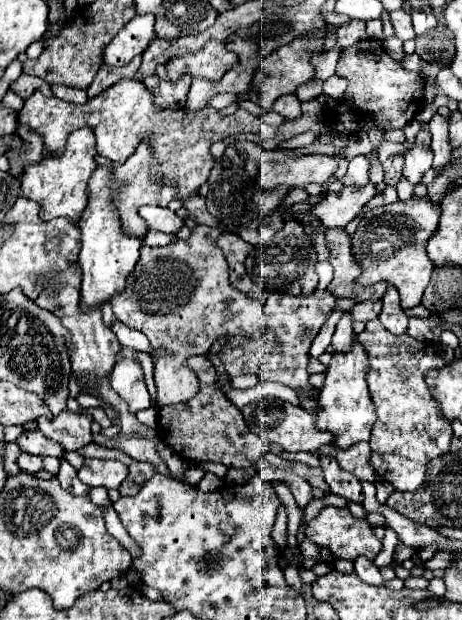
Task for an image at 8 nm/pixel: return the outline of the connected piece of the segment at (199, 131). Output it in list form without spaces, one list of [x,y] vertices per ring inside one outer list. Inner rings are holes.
[[[120,79],[98,97],[88,99],[84,105],[34,93],[26,99],[22,111],[18,113],[18,121],[42,135],[48,153],[62,153],[66,137],[74,129],[88,125],[96,135],[98,153],[116,163],[124,163],[136,151],[138,143],[142,139],[148,139],[158,159],[158,163],[152,167],[154,179],[164,177],[164,181],[172,181],[178,187],[176,197],[184,199],[184,207],[196,223],[218,223],[218,219],[208,213],[204,199],[196,195],[196,189],[206,183],[214,165],[210,145],[238,133],[260,133],[260,119],[244,109],[238,109],[230,117],[222,117],[212,107],[190,115],[184,115],[182,109],[160,109],[154,103],[154,93],[136,79]]]

